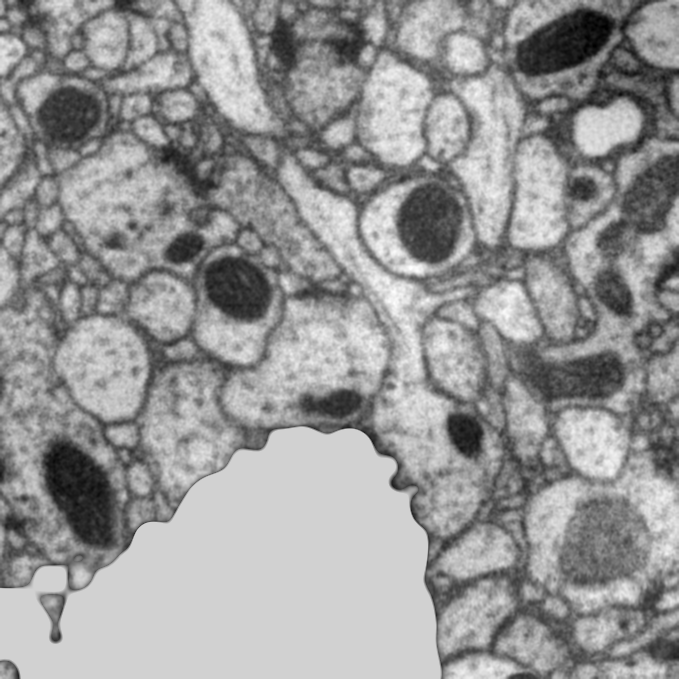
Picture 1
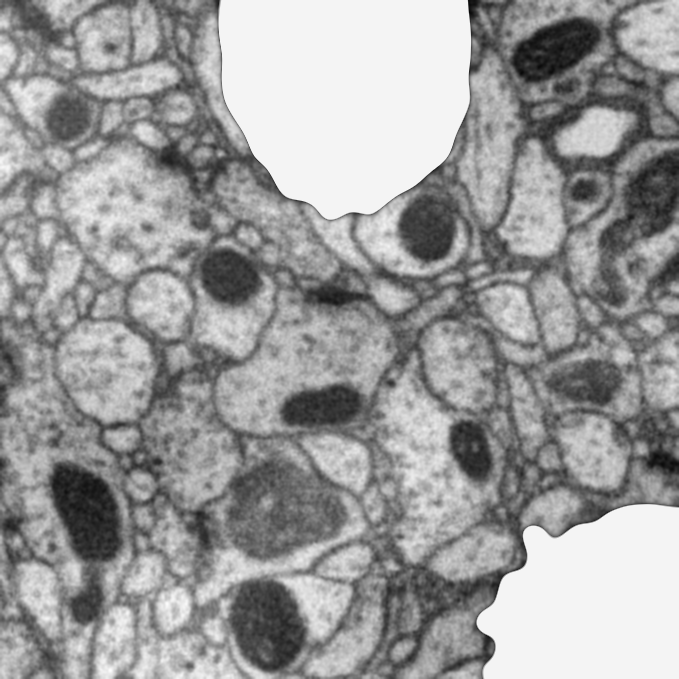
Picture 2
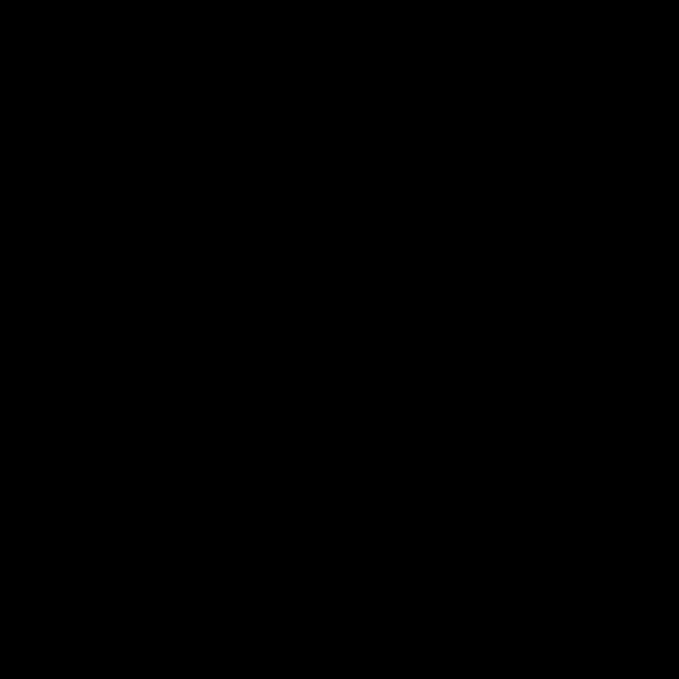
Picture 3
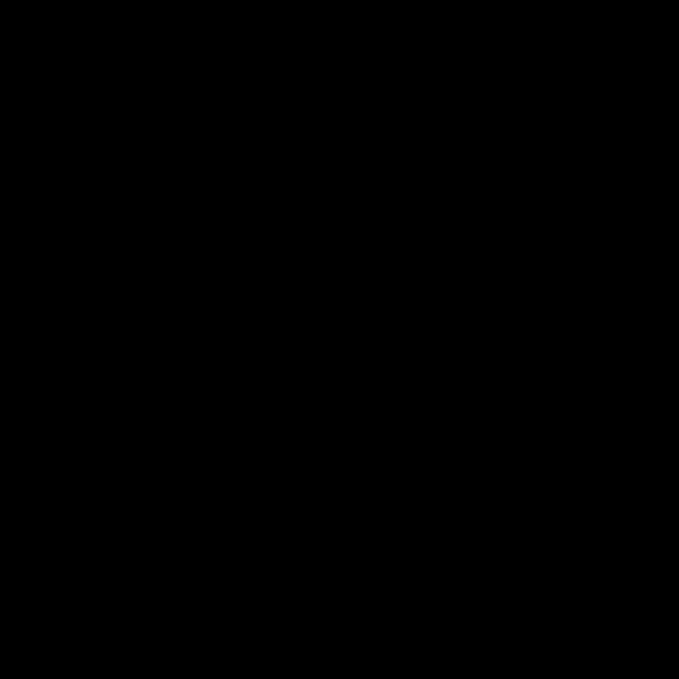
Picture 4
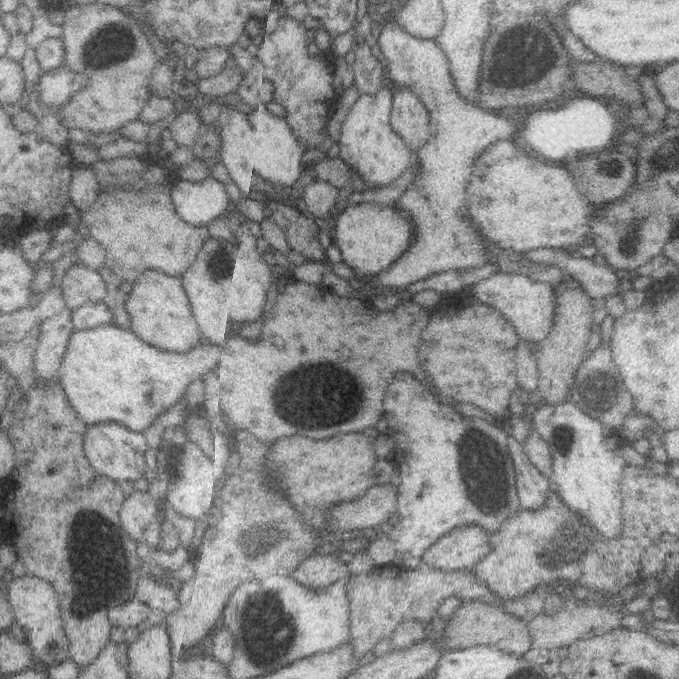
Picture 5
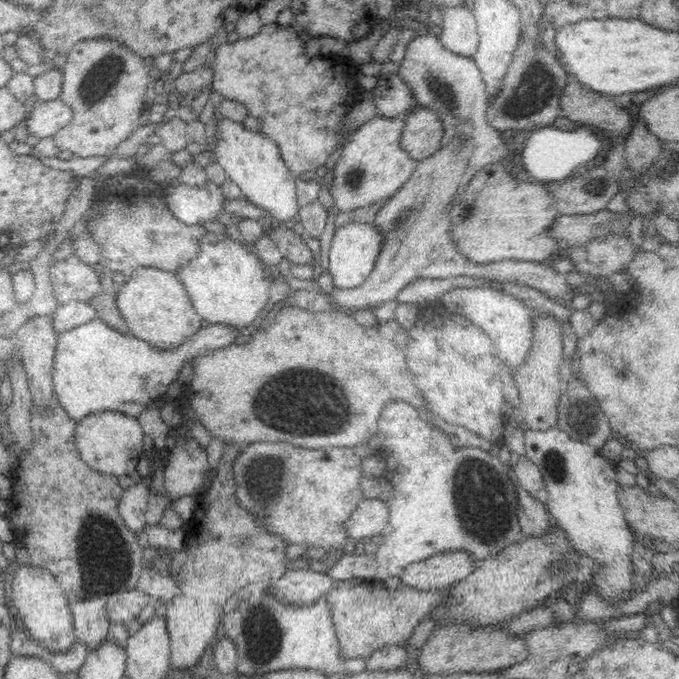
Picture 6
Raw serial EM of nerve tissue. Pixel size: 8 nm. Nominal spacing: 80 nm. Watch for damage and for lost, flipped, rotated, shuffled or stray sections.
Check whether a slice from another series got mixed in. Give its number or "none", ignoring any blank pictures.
none

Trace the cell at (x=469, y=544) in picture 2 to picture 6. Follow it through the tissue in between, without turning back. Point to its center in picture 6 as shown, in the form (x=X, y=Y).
(x=443, y=571)

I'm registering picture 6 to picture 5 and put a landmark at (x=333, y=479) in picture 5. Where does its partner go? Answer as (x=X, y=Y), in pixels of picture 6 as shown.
(x=317, y=487)

